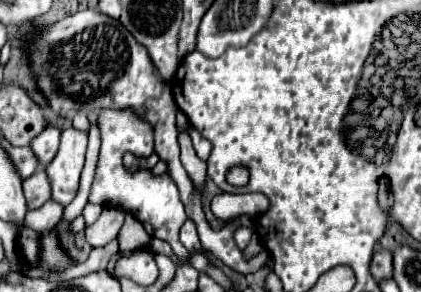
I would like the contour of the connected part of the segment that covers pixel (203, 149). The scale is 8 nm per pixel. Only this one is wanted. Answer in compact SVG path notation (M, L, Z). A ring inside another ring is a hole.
M188 125L188 133L190 133L190 137L192 137L192 143L194 143L196 155L198 155L202 161L206 161L206 159L210 157L212 143L210 143L206 137L202 137L202 135L200 135L200 131L198 131L198 129L194 129L192 125Z

